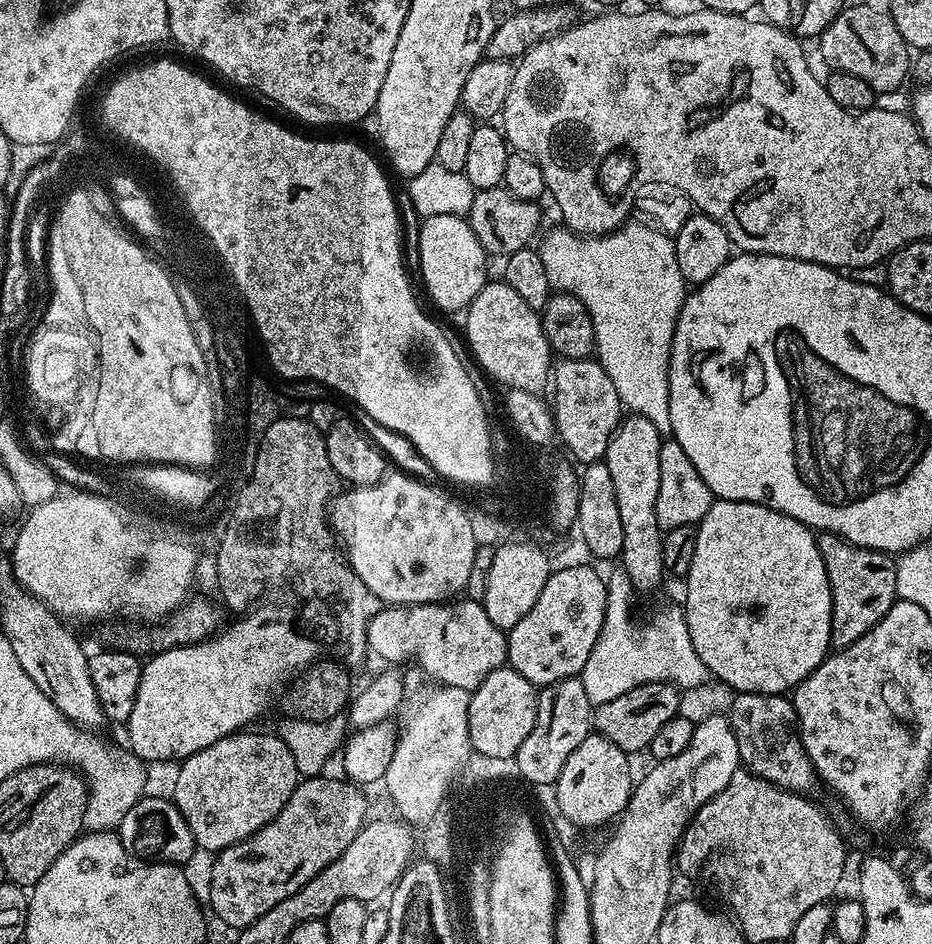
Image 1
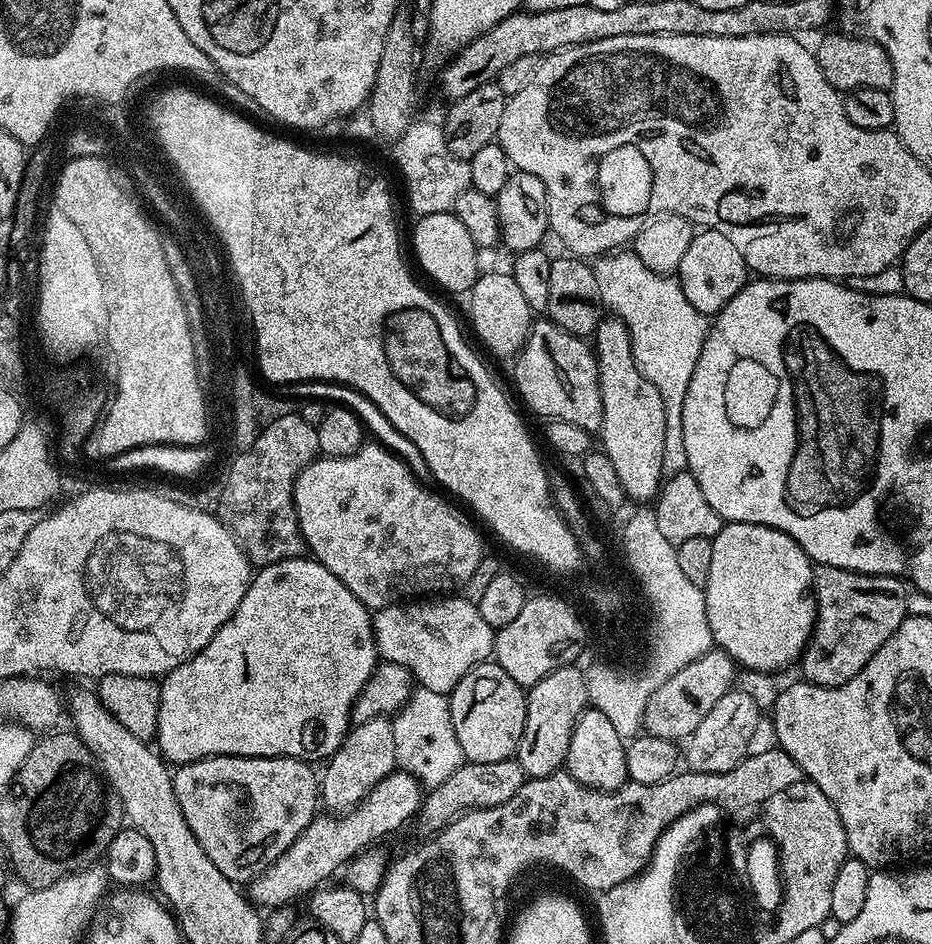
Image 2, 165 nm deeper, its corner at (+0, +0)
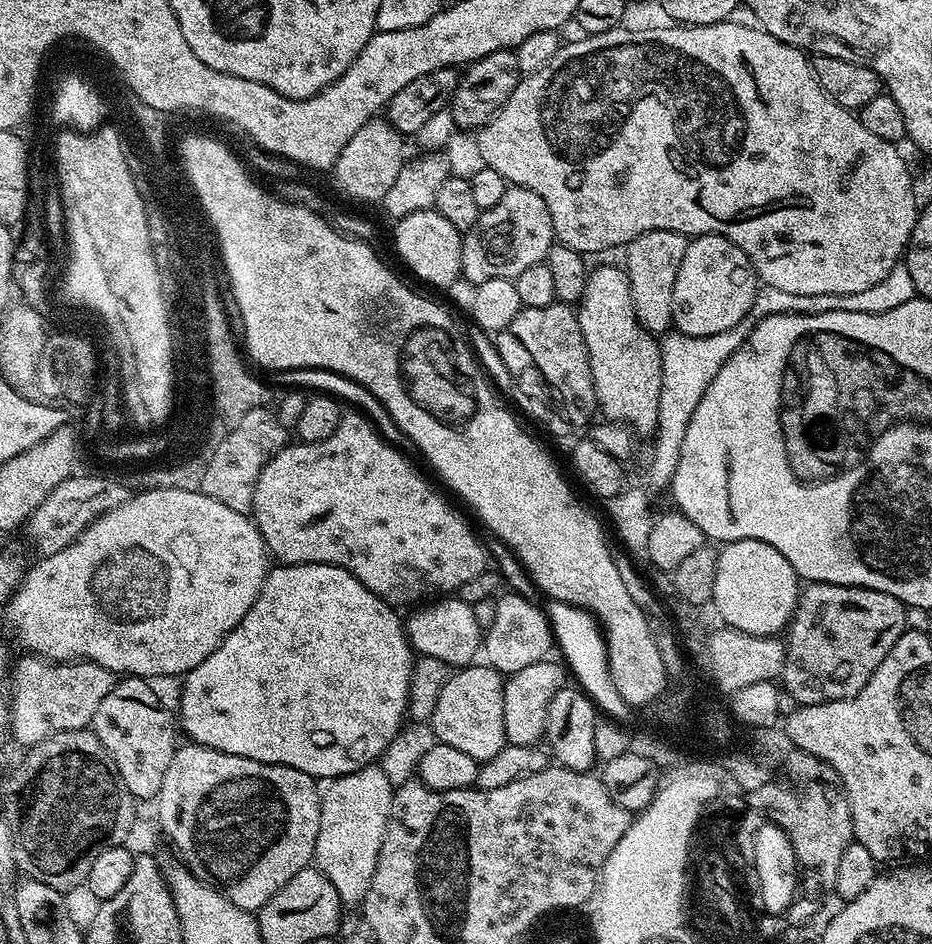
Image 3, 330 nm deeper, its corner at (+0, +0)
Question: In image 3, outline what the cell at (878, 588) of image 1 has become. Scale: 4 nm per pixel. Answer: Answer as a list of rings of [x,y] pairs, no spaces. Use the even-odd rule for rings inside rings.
[[[805,583],[800,589],[796,612],[786,629],[783,691],[787,695],[789,692],[796,699],[797,705],[825,704],[850,698],[858,694],[866,682],[870,682],[870,674],[878,670],[878,662],[890,654],[890,646],[898,642],[905,630],[906,606],[890,594],[873,588],[855,588],[849,584]]]

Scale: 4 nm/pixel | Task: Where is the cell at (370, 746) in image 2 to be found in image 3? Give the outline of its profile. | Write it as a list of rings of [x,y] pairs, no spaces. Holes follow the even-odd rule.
[[[380,766],[359,768],[357,772],[335,777],[323,789],[320,797],[320,825],[318,826],[314,864],[323,876],[330,878],[334,890],[338,890],[341,905],[363,905],[364,896],[370,890],[378,854],[382,850],[382,838],[386,834],[386,822],[390,814],[393,791],[394,787],[390,779],[386,778]]]

